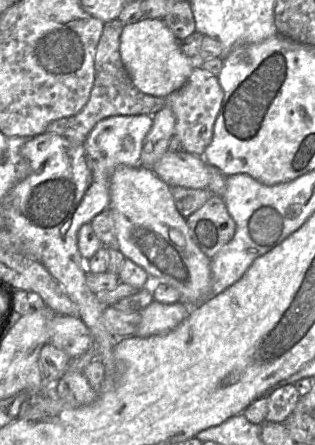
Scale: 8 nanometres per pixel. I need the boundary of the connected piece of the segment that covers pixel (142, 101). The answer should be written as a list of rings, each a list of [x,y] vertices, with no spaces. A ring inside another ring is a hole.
[[[117,18],[104,23],[95,53],[94,82],[86,104],[78,113],[50,122],[47,132],[56,133],[75,144],[80,144],[86,139],[94,125],[103,118],[114,115],[153,115],[165,105],[163,97],[145,94],[132,83],[119,51],[123,26]]]

